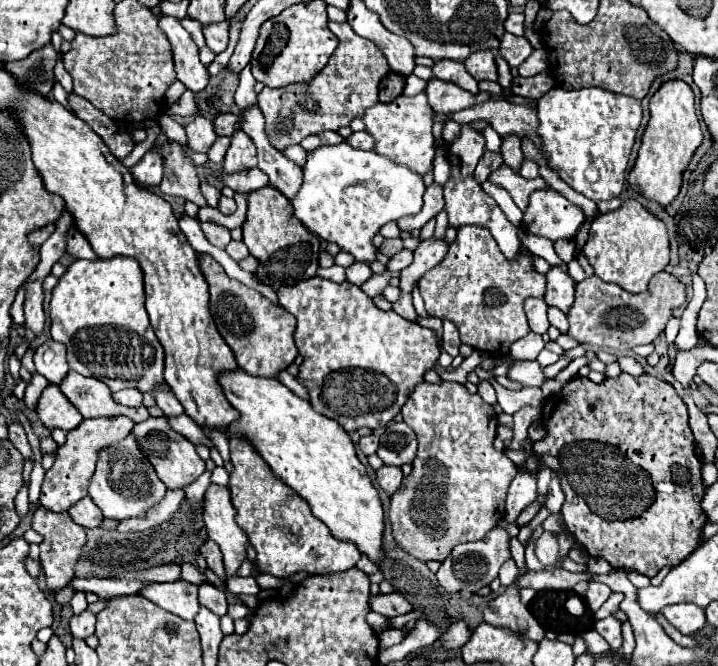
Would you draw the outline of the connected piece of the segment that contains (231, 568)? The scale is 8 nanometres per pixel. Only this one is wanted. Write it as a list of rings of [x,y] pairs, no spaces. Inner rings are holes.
[[[210,485],[206,491],[206,509],[204,509],[204,527],[208,537],[220,545],[224,555],[226,579],[236,577],[242,561],[246,559],[246,533],[234,521],[236,509],[230,503],[228,487]]]

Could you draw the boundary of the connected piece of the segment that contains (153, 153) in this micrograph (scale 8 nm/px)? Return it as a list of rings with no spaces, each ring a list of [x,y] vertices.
[[[150,149],[138,161],[138,165],[134,165],[130,171],[132,171],[132,175],[136,177],[136,181],[140,185],[144,185],[144,187],[158,185],[162,181],[162,175],[164,175],[164,157],[162,157],[160,151]]]

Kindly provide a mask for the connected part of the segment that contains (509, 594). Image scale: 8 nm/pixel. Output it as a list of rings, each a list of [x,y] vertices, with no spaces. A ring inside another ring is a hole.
[[[518,581],[508,585],[502,595],[488,603],[488,607],[484,609],[484,621],[494,627],[506,627],[532,641],[542,641],[544,629],[530,615],[528,607],[520,601],[520,589],[516,585]]]

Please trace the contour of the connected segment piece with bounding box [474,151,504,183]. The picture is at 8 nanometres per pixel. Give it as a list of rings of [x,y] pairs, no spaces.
[[[486,151],[486,153],[480,157],[478,165],[476,165],[474,179],[480,181],[480,183],[484,183],[484,181],[488,179],[488,175],[490,175],[492,171],[496,171],[502,163],[504,163],[504,161],[502,161],[502,155],[500,155],[500,153],[490,153],[490,151]]]

